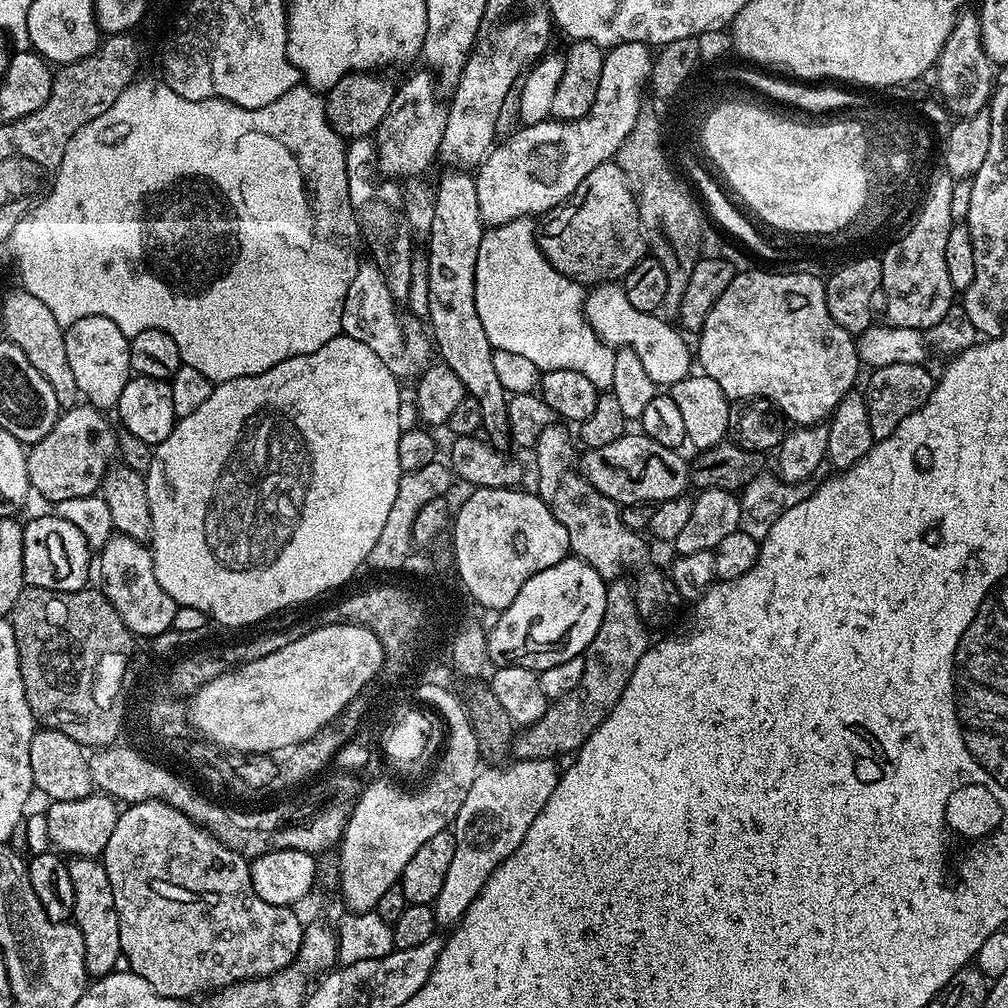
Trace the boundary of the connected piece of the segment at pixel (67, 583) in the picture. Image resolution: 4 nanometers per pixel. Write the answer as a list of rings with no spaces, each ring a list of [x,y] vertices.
[[[49,514],[49,516],[36,516],[24,524],[22,570],[27,587],[45,588],[55,592],[77,592],[89,587],[88,567],[91,564],[93,567],[93,553],[82,532],[72,522]]]

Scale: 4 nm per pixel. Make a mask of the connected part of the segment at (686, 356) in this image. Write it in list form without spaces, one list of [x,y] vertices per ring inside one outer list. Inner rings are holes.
[[[601,282],[595,285],[584,297],[584,316],[601,344],[607,344],[613,350],[628,348],[638,354],[646,374],[650,374],[657,386],[674,384],[693,371],[694,352],[688,349],[687,342],[683,340],[685,337],[675,327],[672,329],[667,319],[651,312],[634,310],[619,283]]]

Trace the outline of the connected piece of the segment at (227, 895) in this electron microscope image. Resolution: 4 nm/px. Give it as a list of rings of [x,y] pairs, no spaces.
[[[147,800],[137,804],[129,804],[120,812],[118,822],[114,826],[114,834],[110,834],[110,842],[106,842],[106,850],[102,857],[106,870],[106,878],[110,878],[110,890],[114,890],[114,906],[118,910],[118,926],[120,927],[120,950],[123,959],[128,960],[127,967],[134,974],[146,978],[158,994],[166,998],[174,998],[187,1002],[191,996],[199,997],[201,994],[215,992],[219,989],[237,984],[243,980],[260,980],[263,976],[272,976],[289,968],[300,952],[304,941],[305,925],[295,916],[291,907],[282,904],[262,902],[252,885],[252,869],[249,861],[230,850],[218,837],[194,823],[182,810],[174,810],[161,800]]]

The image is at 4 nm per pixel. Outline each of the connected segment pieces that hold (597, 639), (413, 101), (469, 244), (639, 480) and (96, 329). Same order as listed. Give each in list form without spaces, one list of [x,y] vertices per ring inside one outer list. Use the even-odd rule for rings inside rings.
[[[621,578],[608,584],[606,614],[602,614],[602,626],[598,626],[598,634],[594,634],[594,642],[588,647],[582,682],[570,690],[570,694],[549,703],[546,714],[542,714],[538,722],[515,733],[512,756],[516,760],[560,758],[563,752],[579,752],[586,738],[606,719],[618,698],[622,698],[622,690],[626,690],[626,682],[630,682],[638,658],[650,647],[650,629],[638,614],[633,585],[626,581]]]
[[[431,71],[416,72],[403,85],[397,87],[394,98],[390,102],[390,110],[386,110],[386,118],[375,130],[376,162],[380,165],[381,172],[389,178],[420,178],[425,175],[424,171],[431,166],[440,156],[440,143],[446,130],[447,107],[436,97],[438,80]]]
[[[451,170],[440,181],[435,181],[434,193],[434,222],[430,227],[426,239],[428,245],[428,320],[430,336],[434,341],[435,351],[439,359],[458,374],[465,393],[473,396],[482,410],[482,428],[493,448],[507,449],[510,444],[508,431],[508,402],[509,393],[504,391],[502,382],[498,382],[498,374],[494,370],[494,351],[490,338],[486,338],[486,330],[482,330],[482,318],[478,318],[478,306],[474,298],[474,286],[476,285],[476,263],[478,262],[478,246],[482,246],[482,238],[486,231],[486,225],[478,214],[478,190],[476,181],[467,171]]]
[[[625,434],[618,438],[618,442],[587,449],[579,457],[578,470],[588,479],[590,486],[594,486],[594,490],[606,494],[606,498],[618,506],[660,506],[663,500],[676,500],[684,491],[689,491],[690,464],[680,455],[677,449],[662,446],[662,442],[654,442],[654,438],[649,436]]]
[[[87,316],[67,325],[64,338],[66,359],[70,362],[75,381],[78,382],[81,397],[93,408],[115,409],[118,398],[122,398],[122,390],[126,390],[126,382],[133,375],[129,337],[125,336],[117,324],[110,322],[110,318]]]

